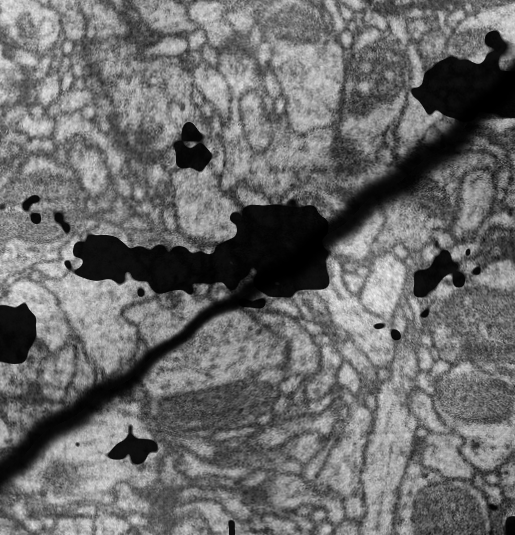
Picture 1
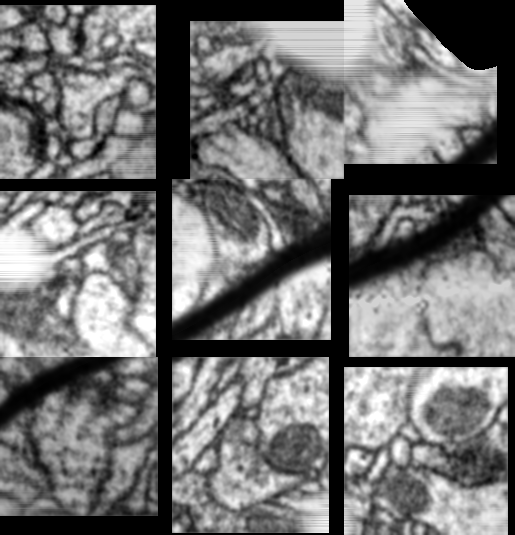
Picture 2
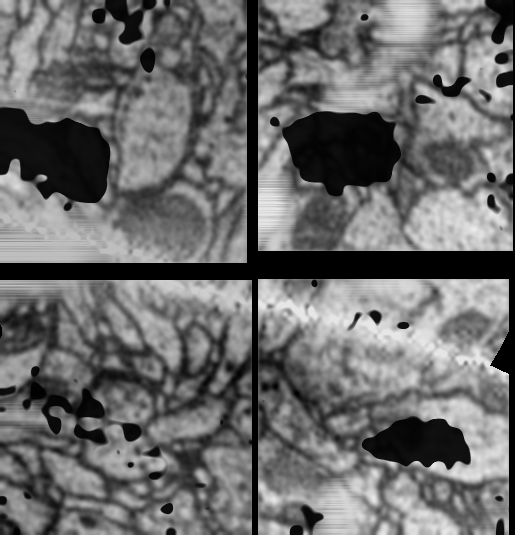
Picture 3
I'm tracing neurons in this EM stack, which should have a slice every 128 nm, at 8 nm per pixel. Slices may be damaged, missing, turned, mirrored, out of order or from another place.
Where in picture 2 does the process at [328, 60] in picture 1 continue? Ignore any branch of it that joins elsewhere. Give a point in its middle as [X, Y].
[325, 114]

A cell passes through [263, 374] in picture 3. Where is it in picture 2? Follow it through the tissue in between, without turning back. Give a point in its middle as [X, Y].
[240, 479]

